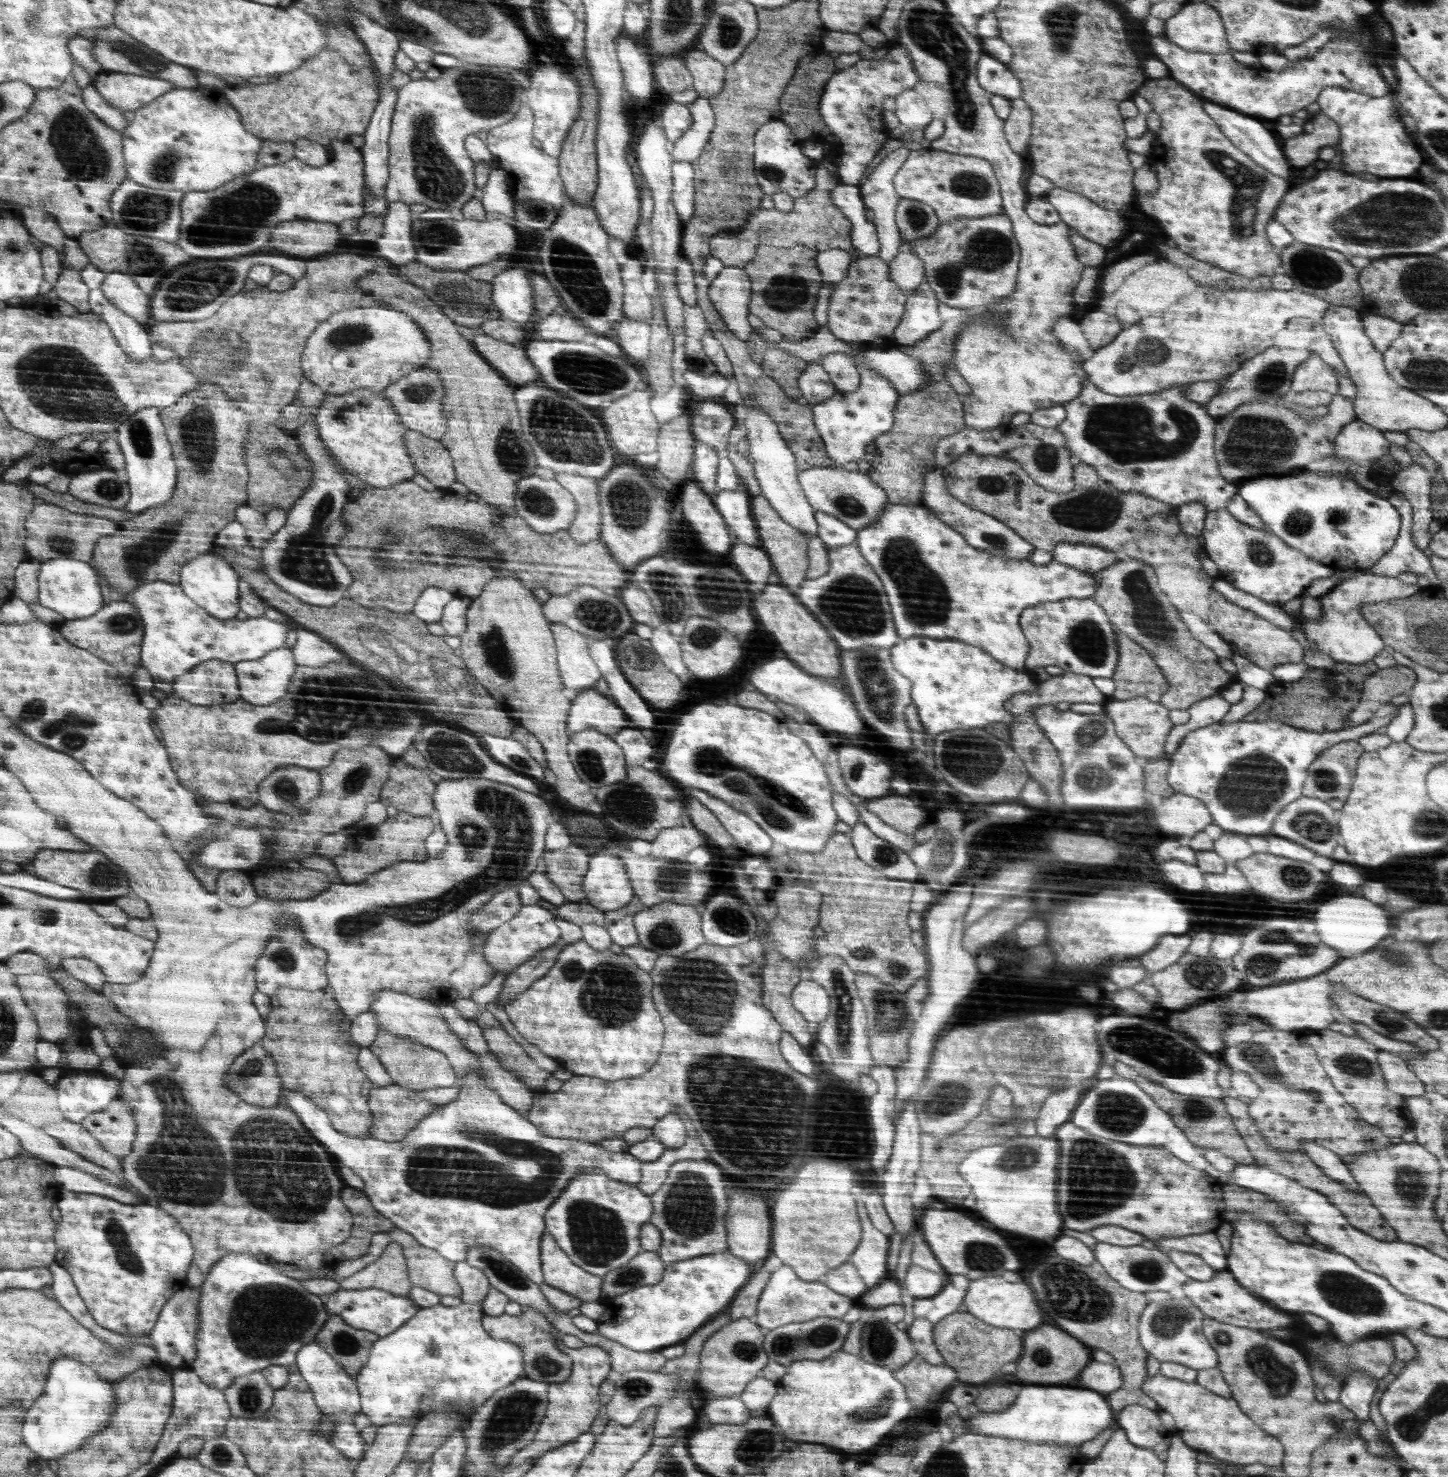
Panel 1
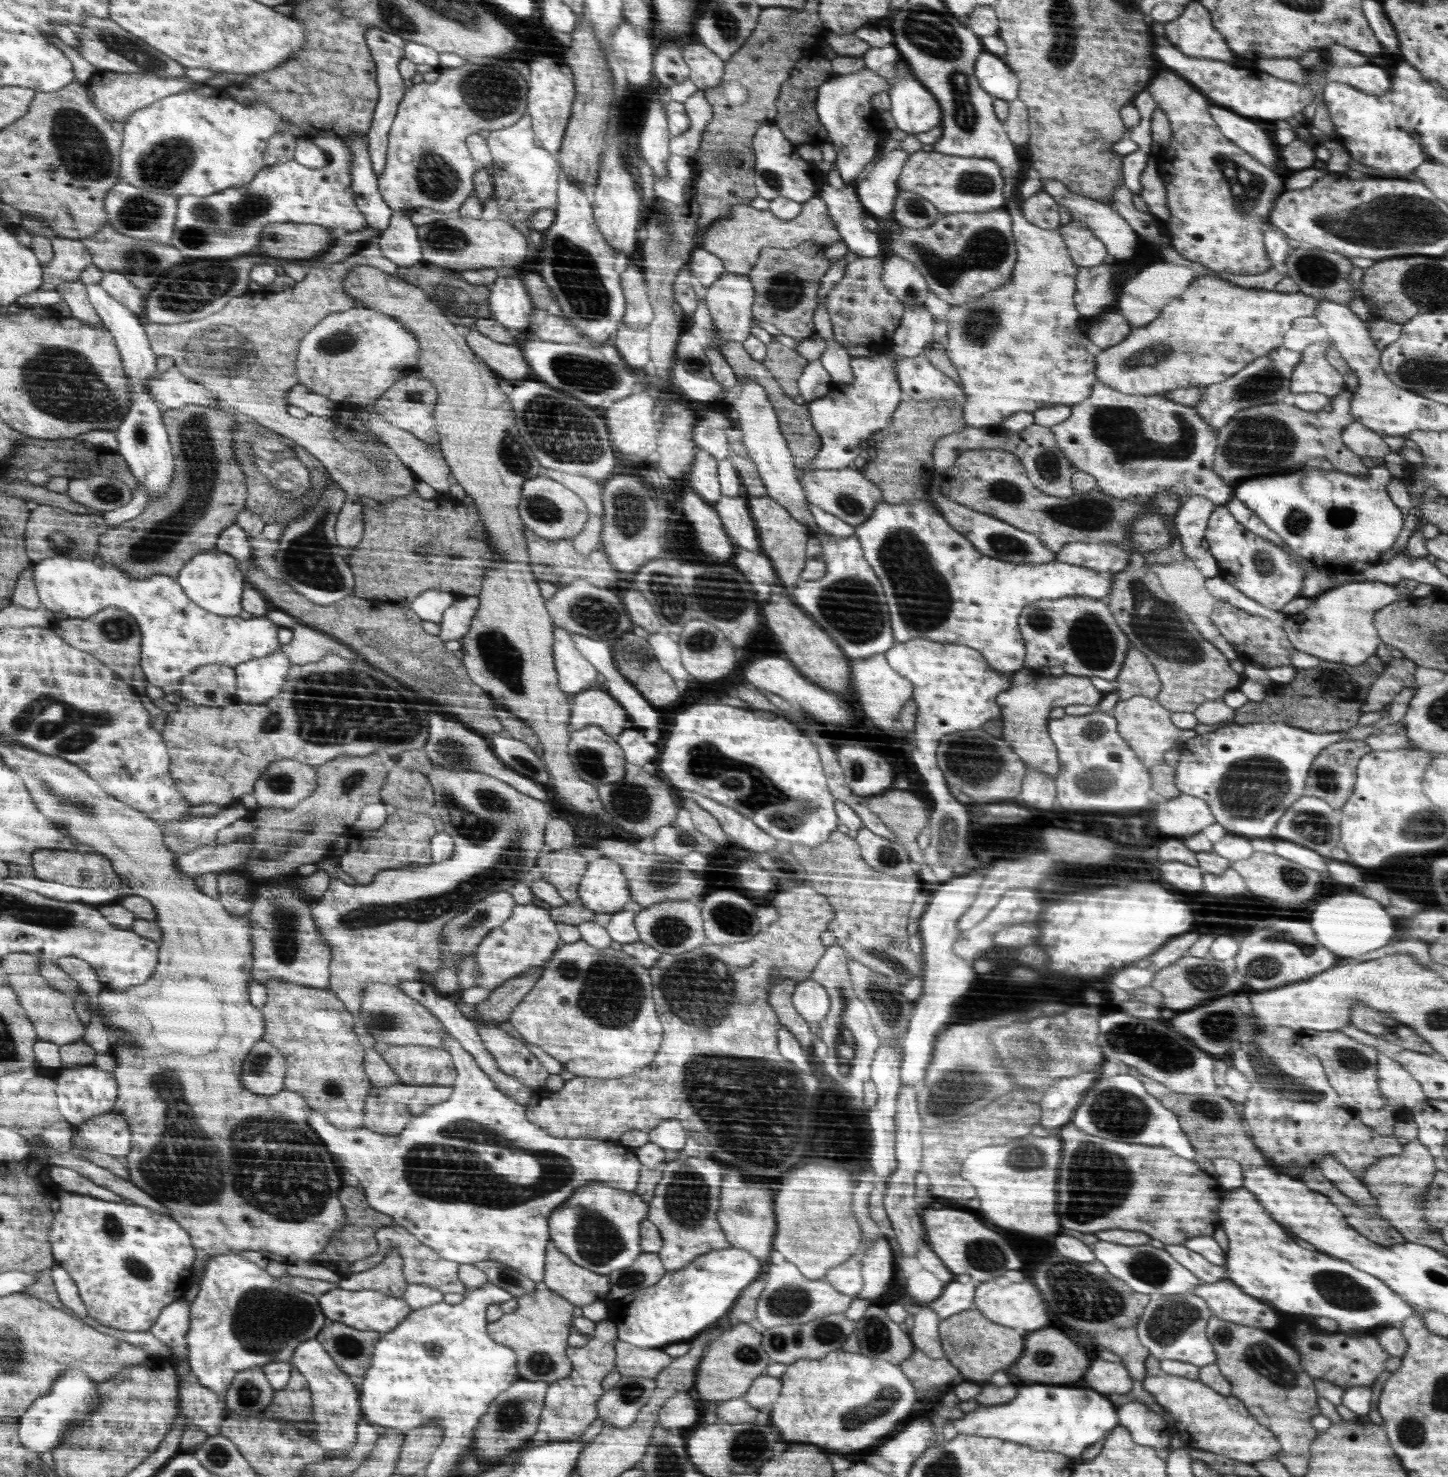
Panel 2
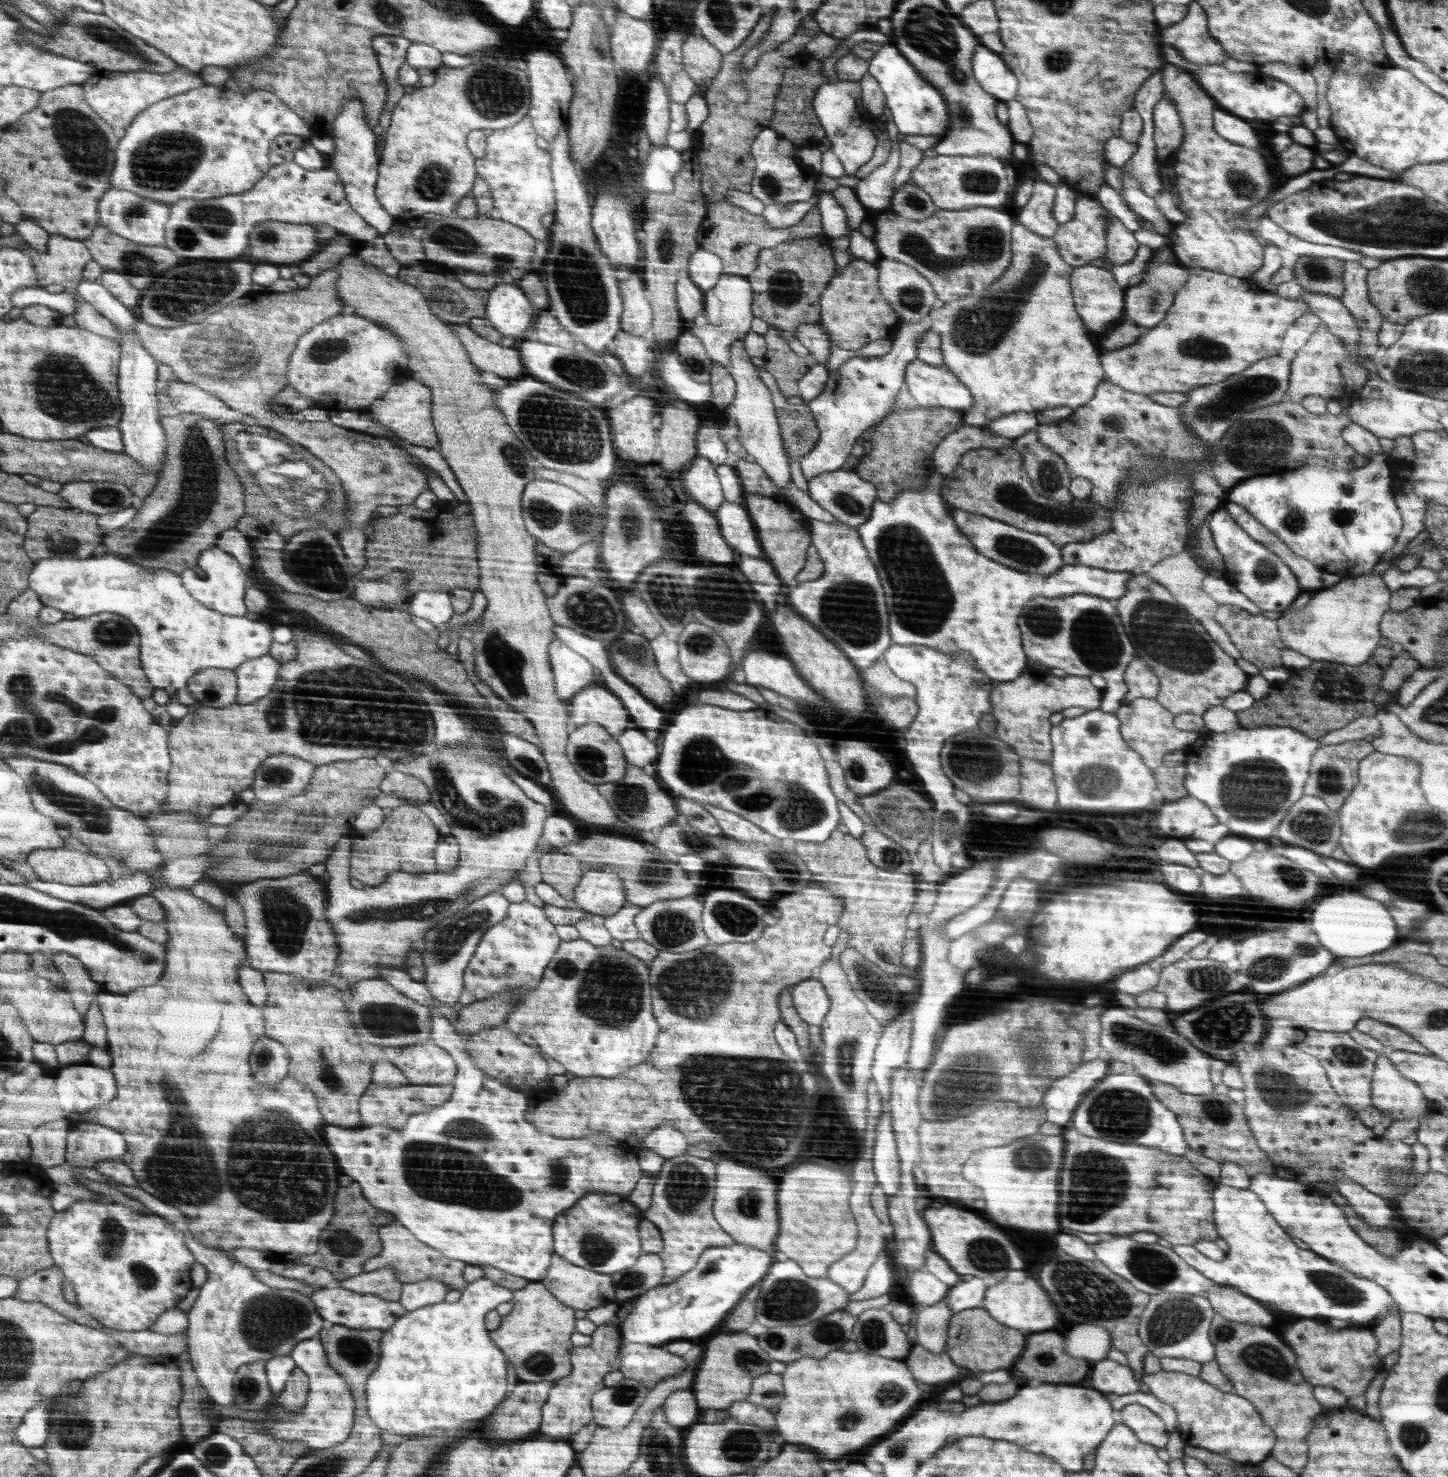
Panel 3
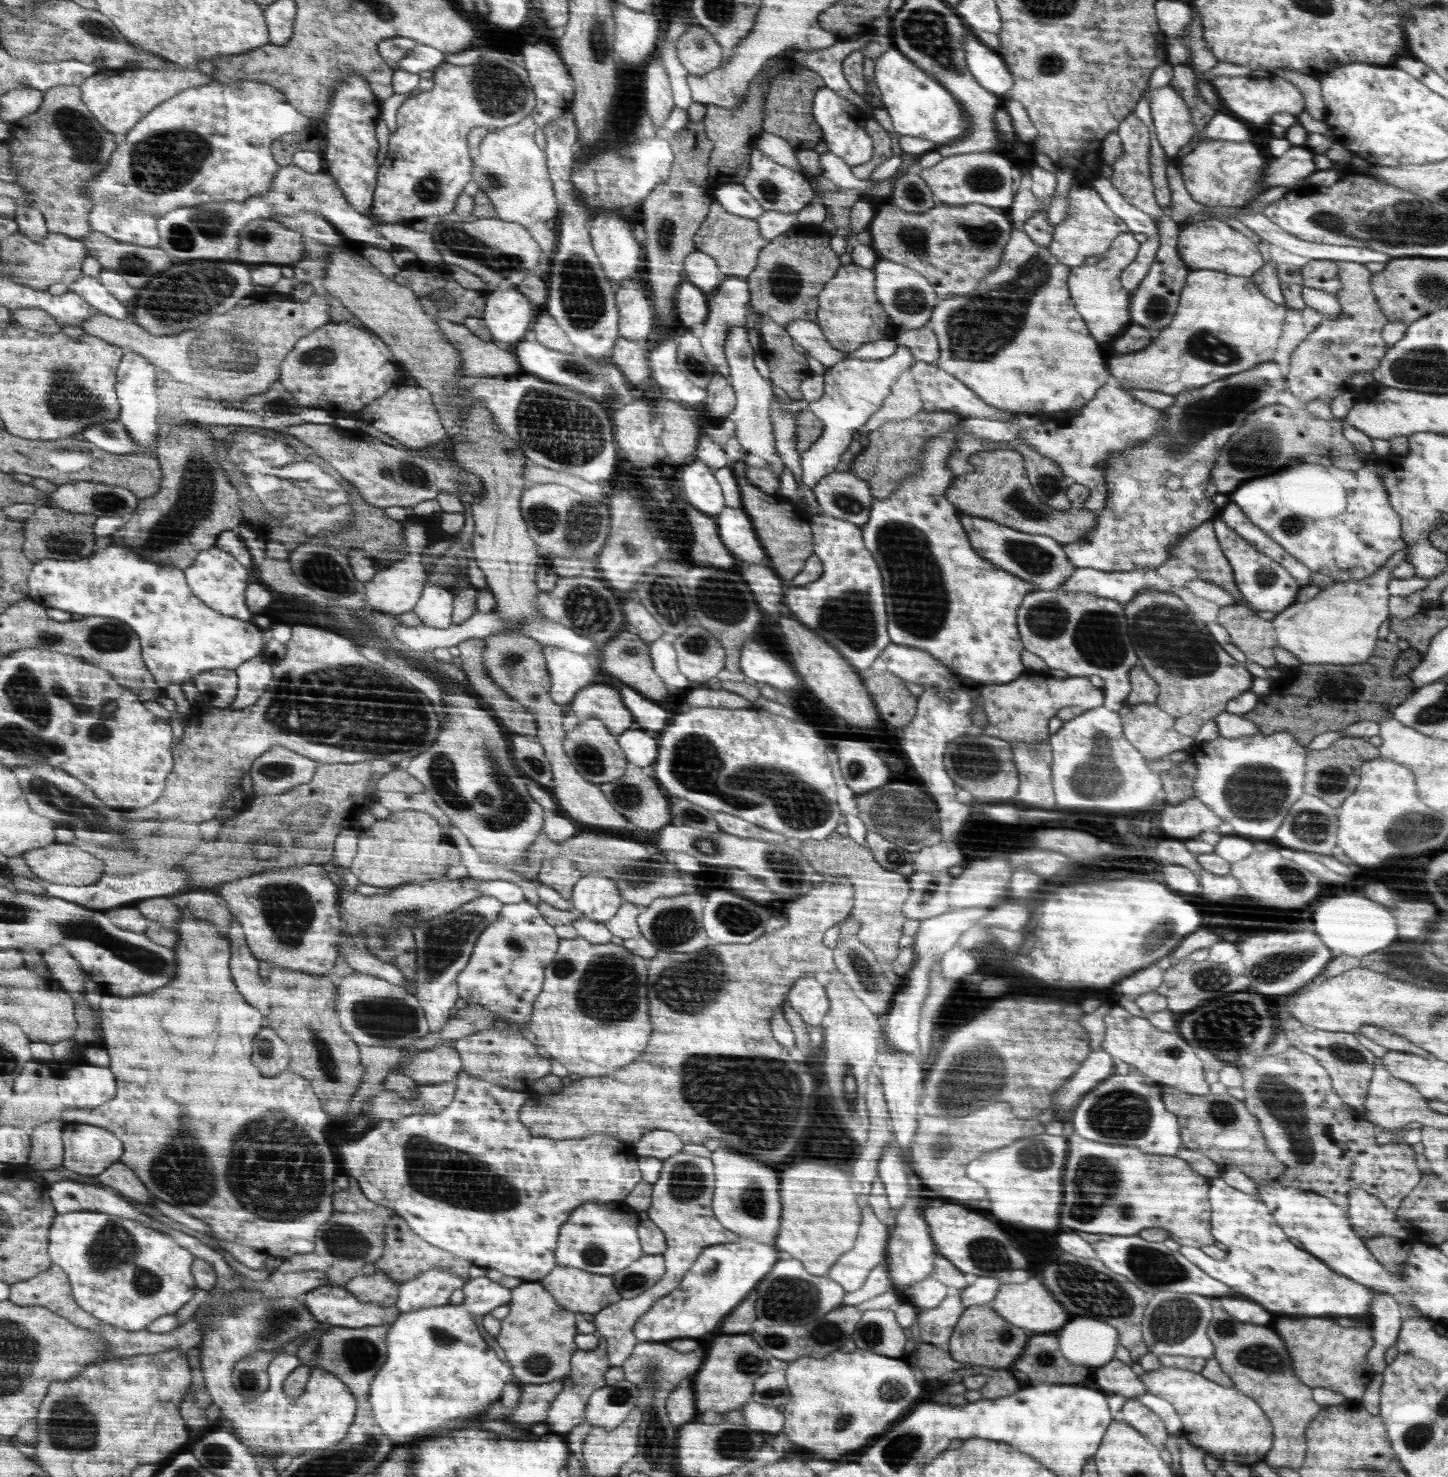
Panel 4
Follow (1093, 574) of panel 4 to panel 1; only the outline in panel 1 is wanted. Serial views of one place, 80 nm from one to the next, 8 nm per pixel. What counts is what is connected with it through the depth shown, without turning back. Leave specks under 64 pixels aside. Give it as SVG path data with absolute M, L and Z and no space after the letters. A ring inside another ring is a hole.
M922 503L885 507L877 522L857 531L856 543L883 584L900 638L926 636L964 641L980 647L1010 668L1026 668L1029 642L1019 625L1025 608L1070 597L1090 599L1095 591L1093 573L1089 571L1056 560L1046 566L1035 566L1029 560L1014 560L974 548L962 533L940 520Z

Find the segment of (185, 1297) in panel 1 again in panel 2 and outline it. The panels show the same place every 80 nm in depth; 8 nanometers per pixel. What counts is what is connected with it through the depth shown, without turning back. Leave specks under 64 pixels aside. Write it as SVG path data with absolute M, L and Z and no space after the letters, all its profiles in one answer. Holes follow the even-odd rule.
M179 1299L164 1307L154 1326L147 1331L176 1350L177 1359L188 1357L187 1334L191 1328L191 1302Z

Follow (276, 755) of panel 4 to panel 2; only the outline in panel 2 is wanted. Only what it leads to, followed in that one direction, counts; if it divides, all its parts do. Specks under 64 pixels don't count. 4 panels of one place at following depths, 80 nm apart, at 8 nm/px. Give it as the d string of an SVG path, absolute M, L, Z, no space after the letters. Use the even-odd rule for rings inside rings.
M278 760L260 777L253 795L258 808L295 808L318 787L318 770L294 760Z

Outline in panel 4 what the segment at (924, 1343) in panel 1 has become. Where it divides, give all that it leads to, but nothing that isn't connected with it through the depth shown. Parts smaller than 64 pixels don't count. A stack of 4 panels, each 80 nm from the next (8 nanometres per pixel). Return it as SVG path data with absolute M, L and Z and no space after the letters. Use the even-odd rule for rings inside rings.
M952 1290L936 1308L919 1310L918 1328L922 1342L949 1350L950 1338L964 1311L966 1308L959 1290Z

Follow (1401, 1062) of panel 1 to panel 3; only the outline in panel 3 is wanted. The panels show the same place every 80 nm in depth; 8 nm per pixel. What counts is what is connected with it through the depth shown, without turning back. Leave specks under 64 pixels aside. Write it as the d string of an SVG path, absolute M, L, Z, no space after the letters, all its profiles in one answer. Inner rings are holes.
M1380 1054L1377 1057L1371 1089L1372 1106L1378 1110L1383 1110L1390 1117L1390 1120L1410 1120L1410 1118L1420 1120L1426 1114L1429 1115L1428 1106L1430 1100L1424 1098L1421 1086L1416 1082L1412 1082L1409 1078L1404 1078L1400 1074L1399 1068L1396 1068L1385 1055Z

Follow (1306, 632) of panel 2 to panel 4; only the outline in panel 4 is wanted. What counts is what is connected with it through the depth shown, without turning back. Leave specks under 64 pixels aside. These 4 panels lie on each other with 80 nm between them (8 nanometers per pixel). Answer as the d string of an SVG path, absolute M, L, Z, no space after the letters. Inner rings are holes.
M1408 549L1398 550L1374 574L1362 580L1343 583L1320 592L1306 602L1296 601L1277 613L1272 624L1278 646L1292 652L1301 664L1356 664L1370 659L1375 650L1380 624L1389 618L1388 583L1392 571L1406 560Z

